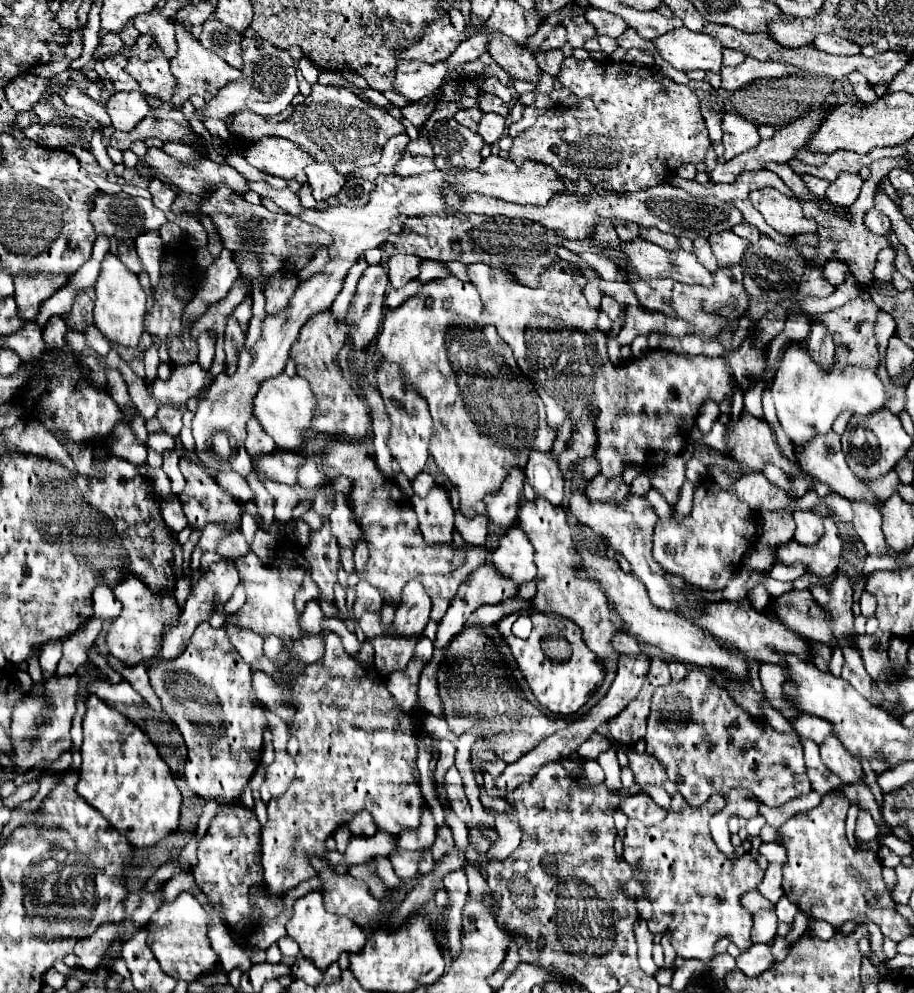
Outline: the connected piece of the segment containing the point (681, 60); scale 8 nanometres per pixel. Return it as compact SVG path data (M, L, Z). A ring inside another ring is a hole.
M677 29L677 33L665 33L651 39L651 43L653 49L679 71L721 71L723 47L717 45L717 41L713 41L713 37L709 35L693 33L689 29Z

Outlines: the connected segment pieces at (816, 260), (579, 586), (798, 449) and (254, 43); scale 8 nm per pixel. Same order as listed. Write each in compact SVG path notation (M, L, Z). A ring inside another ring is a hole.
M767 163L765 169L769 169L769 171L773 171L775 175L779 175L779 177L787 183L787 187L793 189L793 193L801 199L803 213L805 213L809 219L813 219L813 221L817 223L817 235L819 235L819 245L817 245L817 249L819 249L819 251L817 251L817 255L815 255L811 261L807 261L807 263L809 263L811 267L813 267L813 265L823 265L823 243L825 243L825 241L833 241L833 251L837 251L837 255L841 257L841 261L845 261L845 263L849 265L849 269L853 269L851 273L855 275L855 278L861 284L869 285L874 279L872 272L875 268L879 251L888 247L896 249L886 237L873 235L873 233L865 227L865 223L863 223L863 215L873 207L873 193L875 193L877 183L873 183L871 179L867 179L867 181L863 183L863 189L861 189L859 199L847 209L847 215L849 215L849 217L845 217L845 215L839 215L839 213L825 213L825 211L819 211L819 209L817 209L817 201L819 201L819 199L817 199L817 197L809 197L809 189L805 189L801 177L799 177L789 165L785 165L785 163Z
M545 499L535 501L522 500L519 505L517 521L531 545L535 547L535 565L537 565L537 593L530 601L533 611L541 613L557 613L567 619L573 619L581 631L583 641L591 651L597 653L599 659L605 659L613 653L611 637L617 633L609 619L608 601L597 583L591 579L581 579L575 574L575 569L582 565L581 557L577 555L575 543L571 539L571 529L567 525L565 509L551 505Z
M827 433L827 435L821 435L821 437L813 437L811 441L803 443L803 445L793 445L793 451L795 451L795 457L797 457L797 463L799 467L811 475L811 477L817 477L821 483L827 483L833 491L837 491L839 495L851 499L851 501L869 501L873 505L877 505L879 509L883 507L883 503L879 503L871 491L851 473L851 469L847 467L845 463L845 455L841 451L841 437L837 433Z
M244 37L243 43L243 77L237 81L229 81L209 103L205 103L203 109L195 111L195 117L199 121L205 121L207 117L213 119L225 119L239 111L253 111L263 117L277 115L285 111L293 97L299 93L299 83L295 77L295 61L287 50L279 49L271 43L262 39L251 39Z

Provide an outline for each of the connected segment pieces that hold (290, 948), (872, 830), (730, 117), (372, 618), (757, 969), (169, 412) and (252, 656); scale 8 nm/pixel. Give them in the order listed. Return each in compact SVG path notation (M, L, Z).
M281 937L279 939L279 949L281 954L286 957L297 957L300 950L297 943L293 943L291 937Z
M863 809L859 811L855 833L857 833L857 837L861 841L873 841L877 837L877 825L875 825L875 821L873 821L869 811L863 811Z
M725 113L723 115L723 145L725 145L725 161L733 159L739 153L745 153L759 145L761 137L757 133L757 125L747 121L741 115Z
M365 611L365 613L359 617L359 627L361 627L361 631L365 633L365 637L367 637L367 639L377 637L377 635L383 635L381 619L379 619L375 613Z
M753 945L751 949L743 951L737 957L737 969L741 969L741 973L749 975L749 977L759 977L759 973L763 973L765 969L769 969L773 965L773 955L771 955L771 947L769 945Z
M161 405L157 411L157 419L161 423L161 429L169 433L171 437L177 437L183 423L181 423L181 411L179 409L169 409L169 405Z
M225 623L225 631L245 663L253 665L263 655L263 637L259 633L243 629L237 623Z

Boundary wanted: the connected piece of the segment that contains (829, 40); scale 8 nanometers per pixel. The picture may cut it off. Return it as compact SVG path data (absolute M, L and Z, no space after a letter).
M833 35L817 37L813 47L821 49L821 51L825 51L829 55L861 55L861 47L859 45L853 45L851 41L845 41L841 37L833 37Z

